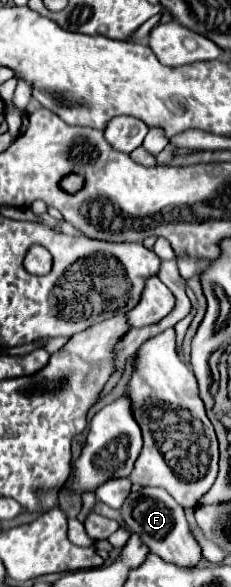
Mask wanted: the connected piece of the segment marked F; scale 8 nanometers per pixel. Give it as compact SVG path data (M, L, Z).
M142 488L140 492L132 492L122 506L122 520L128 528L142 538L142 542L150 548L152 554L160 556L164 562L176 564L180 568L196 568L202 558L200 544L192 538L188 522L184 518L182 506L162 488Z

